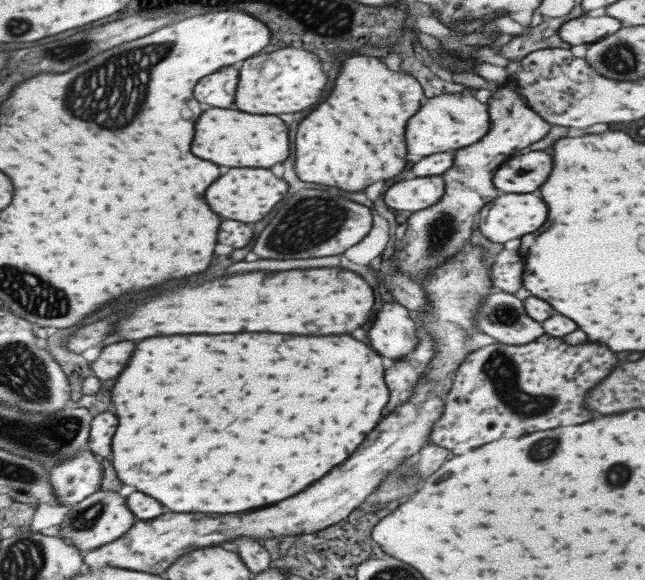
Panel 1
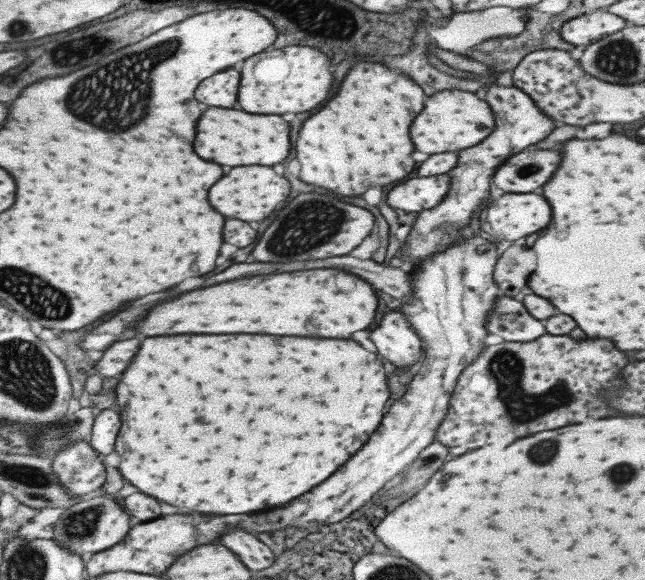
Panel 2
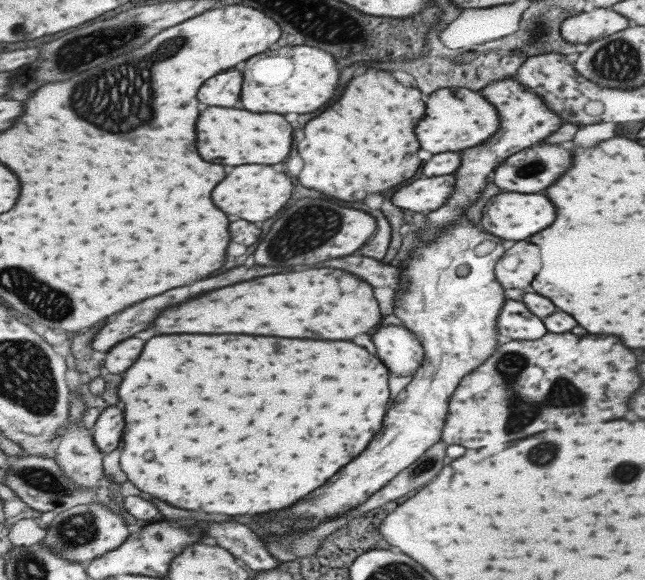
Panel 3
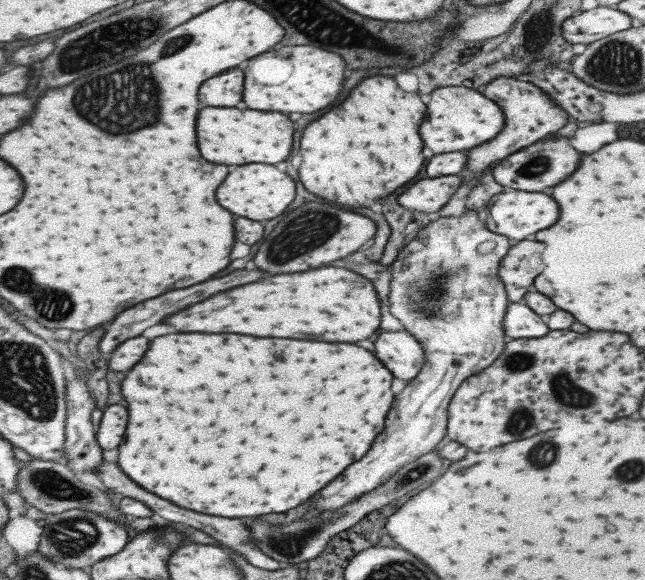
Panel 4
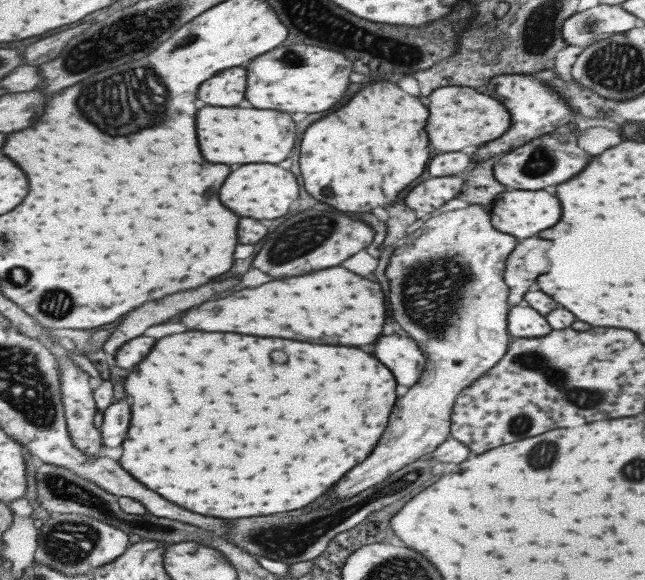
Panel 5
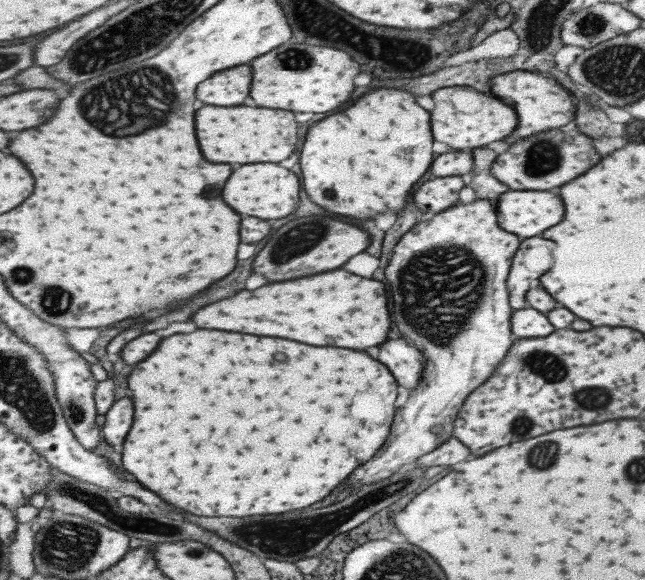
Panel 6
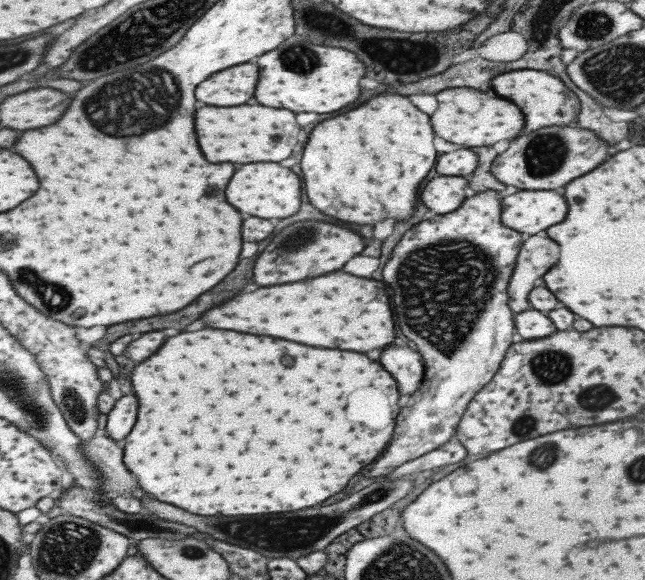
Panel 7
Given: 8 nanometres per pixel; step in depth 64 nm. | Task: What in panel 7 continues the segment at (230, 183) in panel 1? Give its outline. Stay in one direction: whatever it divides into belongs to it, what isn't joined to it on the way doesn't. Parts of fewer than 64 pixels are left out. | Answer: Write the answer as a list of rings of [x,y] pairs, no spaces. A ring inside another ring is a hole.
[[[255,162],[243,166],[229,184],[229,202],[237,206],[241,212],[261,218],[279,218],[285,220],[295,216],[301,210],[303,200],[303,180],[293,170],[277,164],[277,162]]]

